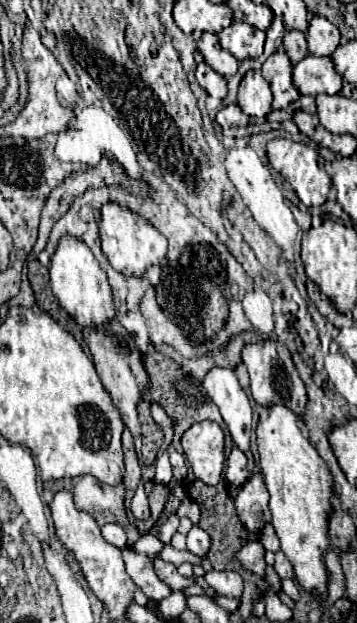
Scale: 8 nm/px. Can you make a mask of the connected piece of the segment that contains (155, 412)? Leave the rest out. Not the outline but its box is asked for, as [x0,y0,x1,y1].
[150,403,174,447]

